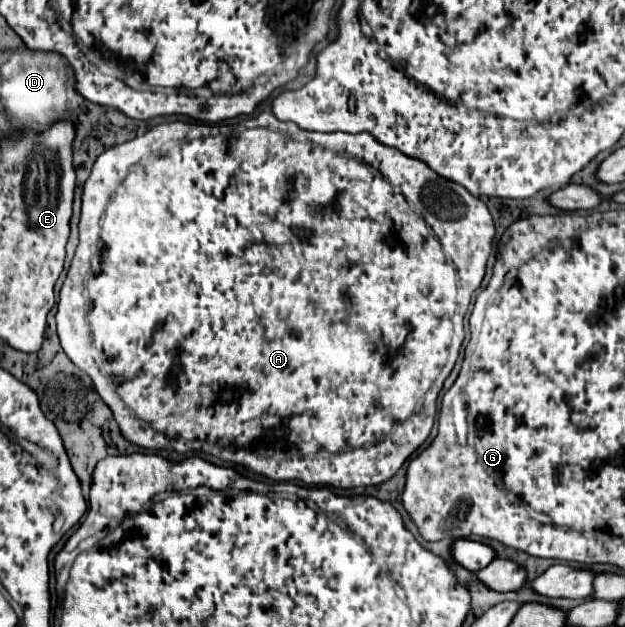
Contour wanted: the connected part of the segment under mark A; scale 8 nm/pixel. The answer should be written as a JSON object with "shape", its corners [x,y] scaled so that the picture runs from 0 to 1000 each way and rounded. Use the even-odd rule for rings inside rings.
{"shape":[[[419,179],[410,188],[403,188],[400,198],[394,201],[394,207],[371,211],[363,199],[352,199],[349,207],[341,206],[341,201],[330,201],[326,196],[278,193],[275,198],[256,198],[256,201],[243,204],[240,211],[234,211],[230,217],[214,220],[208,226],[198,226],[192,233],[173,236],[170,242],[163,242],[157,249],[157,255],[150,258],[147,278],[141,281],[141,287],[134,293],[134,306],[131,306],[128,389],[125,389],[122,405],[115,411],[115,421],[112,421],[112,431],[109,431],[106,447],[99,453],[99,463],[96,463],[96,472],[93,472],[93,488],[90,488],[90,517],[93,517],[93,536],[96,536],[99,558],[128,590],[134,590],[147,603],[157,632],[179,654],[182,670],[192,679],[195,695],[205,705],[211,705],[224,715],[256,718],[256,715],[272,715],[275,711],[288,724],[317,718],[317,721],[336,724],[336,727],[342,727],[349,734],[358,734],[358,737],[387,740],[394,750],[400,750],[406,756],[419,756],[419,759],[426,759],[432,766],[442,766],[442,769],[480,766],[493,775],[531,775],[531,778],[547,778],[547,781],[570,778],[570,775],[611,772],[611,769],[624,766],[640,750],[640,743],[650,737],[650,730],[659,721],[666,721],[682,705],[682,699],[688,695],[688,686],[694,679],[694,663],[698,663],[701,625],[709,620],[710,608],[718,600],[734,568],[744,537],[741,514],[754,483],[755,466],[768,456],[768,450],[774,443],[774,434],[778,434],[774,431],[778,415],[787,402],[787,389],[790,389],[790,376],[794,376],[787,344],[784,344],[778,325],[771,319],[758,316],[752,306],[746,306],[742,297],[726,293],[726,290],[707,284],[704,278],[694,278],[694,271],[688,271],[675,255],[656,252],[656,249],[650,249],[650,246],[643,246],[643,242],[637,242],[624,233],[614,233],[586,211],[570,214],[570,217],[566,214],[547,214],[547,211],[534,211],[534,214],[486,211],[467,195],[448,195],[435,179]],[[134,447],[138,447],[138,456],[141,456],[141,475],[138,478],[134,478]]]}

